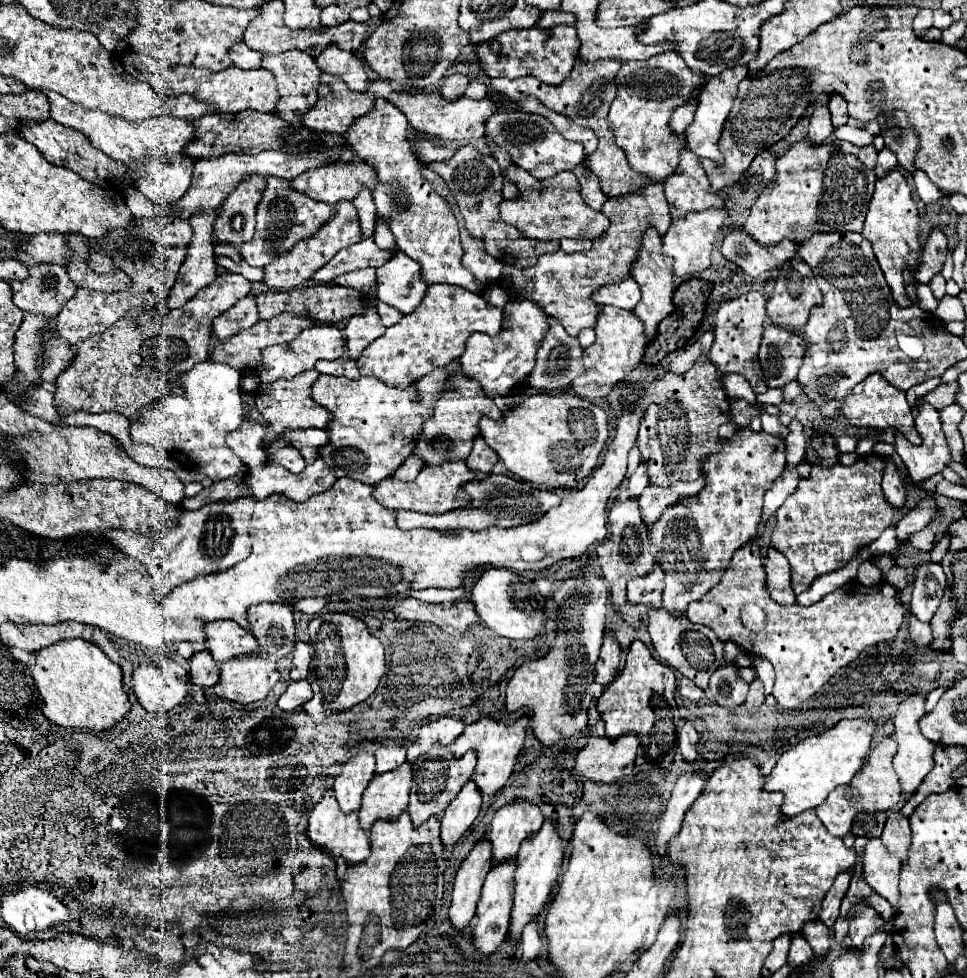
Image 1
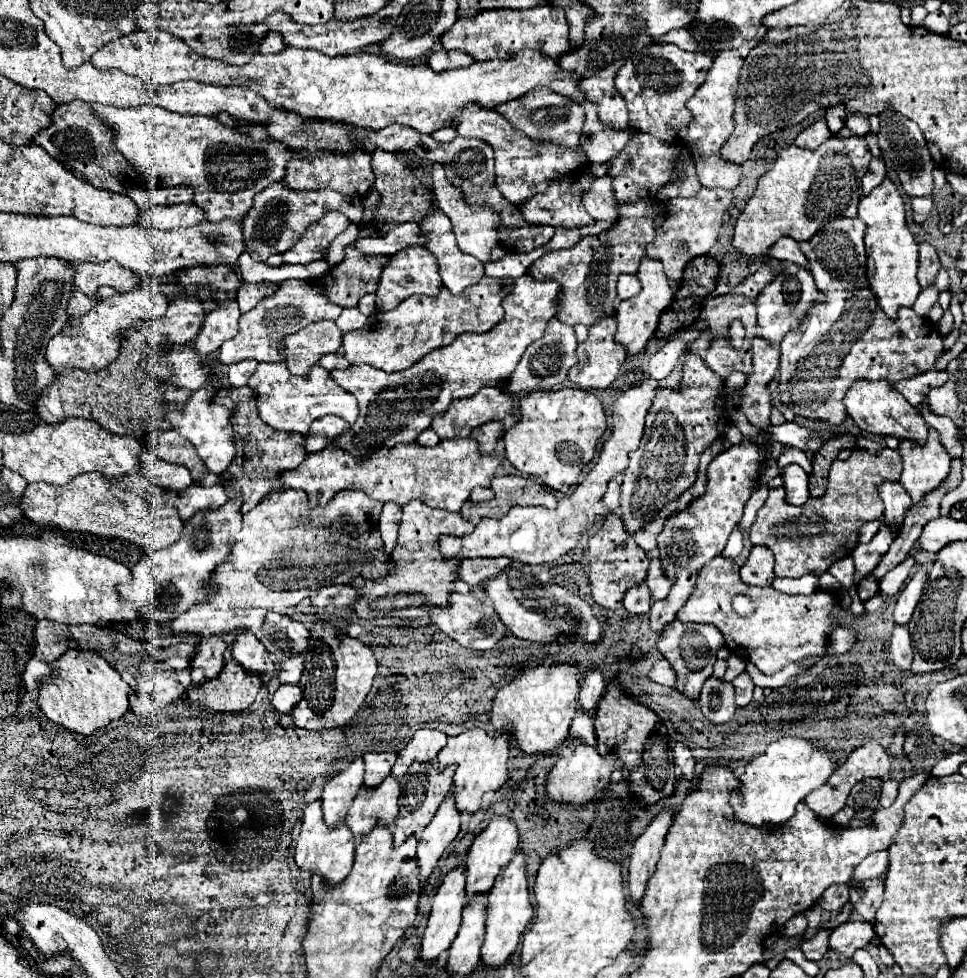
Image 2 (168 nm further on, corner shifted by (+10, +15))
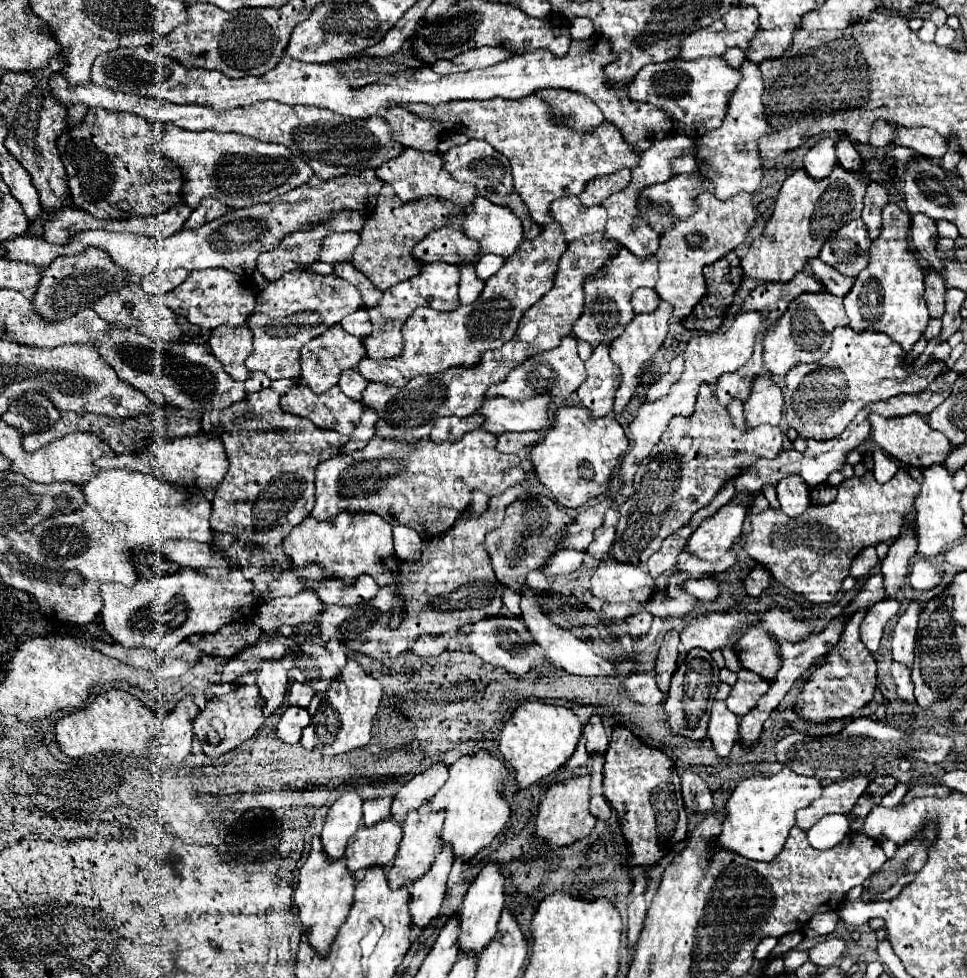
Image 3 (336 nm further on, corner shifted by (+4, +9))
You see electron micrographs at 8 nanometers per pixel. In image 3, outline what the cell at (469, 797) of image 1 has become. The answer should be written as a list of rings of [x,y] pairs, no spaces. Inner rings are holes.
[[[440,846],[440,852],[434,864],[430,866],[430,870],[408,888],[412,894],[410,916],[414,926],[424,928],[432,922],[432,918],[440,914],[452,862],[454,862],[454,854],[450,854],[450,846]]]

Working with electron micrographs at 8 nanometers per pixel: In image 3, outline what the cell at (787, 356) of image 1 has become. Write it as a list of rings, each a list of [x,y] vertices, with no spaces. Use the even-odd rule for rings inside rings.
[[[760,374],[752,382],[750,398],[744,402],[744,416],[748,428],[756,428],[760,424],[778,426],[782,418],[782,390],[768,374]]]

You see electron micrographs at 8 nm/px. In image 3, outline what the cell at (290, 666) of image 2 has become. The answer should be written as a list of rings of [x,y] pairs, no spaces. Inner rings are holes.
[[[292,682],[292,684],[290,684],[288,702],[290,702],[292,706],[308,708],[312,696],[314,696],[314,688],[310,688],[306,682]]]

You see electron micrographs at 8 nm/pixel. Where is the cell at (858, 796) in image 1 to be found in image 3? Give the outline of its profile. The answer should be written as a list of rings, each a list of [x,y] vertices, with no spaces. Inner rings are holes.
[[[856,776],[856,778],[848,778],[848,780],[830,782],[818,800],[814,800],[810,806],[798,810],[796,826],[810,830],[826,814],[834,814],[834,812],[850,814],[858,796],[866,790],[868,784],[870,784],[868,776]]]

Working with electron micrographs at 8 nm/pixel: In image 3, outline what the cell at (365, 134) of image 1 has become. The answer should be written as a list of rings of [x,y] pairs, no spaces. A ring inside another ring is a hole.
[[[476,264],[474,266],[458,266],[460,270],[460,304],[472,304],[478,300],[478,296],[484,290],[484,282],[476,276]]]

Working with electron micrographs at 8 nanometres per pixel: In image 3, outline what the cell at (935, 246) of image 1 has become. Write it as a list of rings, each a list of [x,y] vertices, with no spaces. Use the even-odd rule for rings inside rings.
[[[928,270],[924,278],[924,286],[926,286],[924,298],[928,304],[930,316],[940,318],[944,314],[944,292],[946,292],[946,284],[942,282],[942,276],[934,274],[934,270]]]

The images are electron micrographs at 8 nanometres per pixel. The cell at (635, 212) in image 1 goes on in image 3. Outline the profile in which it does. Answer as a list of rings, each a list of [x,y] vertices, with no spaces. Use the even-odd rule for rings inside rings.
[[[620,248],[618,254],[606,262],[602,268],[604,274],[610,272],[610,278],[586,278],[584,296],[586,296],[586,310],[582,312],[580,320],[574,324],[574,336],[578,340],[586,340],[592,346],[598,346],[602,342],[612,342],[616,336],[622,334],[624,326],[634,318],[634,310],[630,306],[630,296],[640,286],[654,286],[658,278],[658,260],[656,256],[650,258],[638,258],[630,254],[630,250]]]

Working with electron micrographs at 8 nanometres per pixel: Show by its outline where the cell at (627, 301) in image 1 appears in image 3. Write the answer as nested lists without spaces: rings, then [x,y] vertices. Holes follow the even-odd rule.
[[[642,288],[632,294],[630,302],[636,312],[652,312],[658,306],[658,294],[652,288]]]

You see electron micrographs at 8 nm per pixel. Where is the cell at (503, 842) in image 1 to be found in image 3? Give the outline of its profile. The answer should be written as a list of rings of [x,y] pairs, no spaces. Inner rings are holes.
[[[486,862],[482,870],[476,874],[476,878],[470,882],[470,888],[464,896],[464,902],[460,906],[460,950],[468,952],[480,952],[496,934],[496,924],[500,920],[502,908],[504,908],[504,884],[506,874],[502,872],[502,862]]]

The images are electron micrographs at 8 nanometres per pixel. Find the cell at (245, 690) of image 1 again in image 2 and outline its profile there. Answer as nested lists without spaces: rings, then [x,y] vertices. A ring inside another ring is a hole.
[[[230,660],[218,678],[188,692],[190,706],[214,714],[238,714],[248,710],[260,690],[260,680],[248,676],[236,660]]]

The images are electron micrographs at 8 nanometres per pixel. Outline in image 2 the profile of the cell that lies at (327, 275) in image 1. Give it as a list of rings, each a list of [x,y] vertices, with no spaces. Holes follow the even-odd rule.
[[[406,222],[400,224],[398,228],[392,228],[386,236],[378,236],[378,238],[358,238],[356,240],[356,248],[360,252],[368,252],[368,254],[398,254],[400,250],[408,248],[408,246],[426,246],[426,236],[420,230],[420,224],[416,222]]]

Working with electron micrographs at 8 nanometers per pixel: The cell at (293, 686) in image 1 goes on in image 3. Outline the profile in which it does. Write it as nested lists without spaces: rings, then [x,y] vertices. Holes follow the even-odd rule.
[[[288,706],[286,712],[280,716],[280,722],[276,724],[276,736],[284,742],[298,742],[302,728],[310,724],[308,710],[302,710],[300,706]]]

